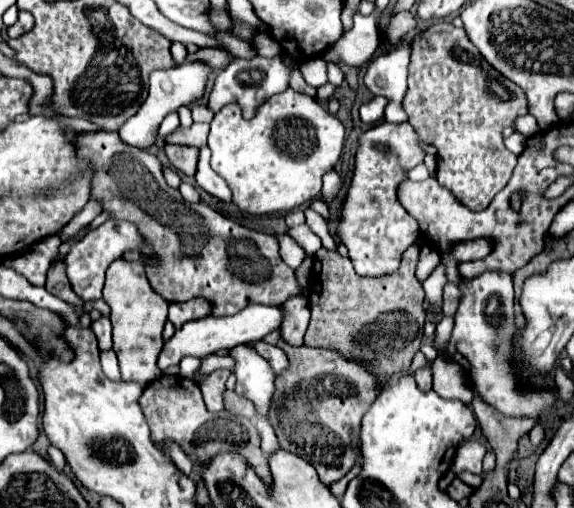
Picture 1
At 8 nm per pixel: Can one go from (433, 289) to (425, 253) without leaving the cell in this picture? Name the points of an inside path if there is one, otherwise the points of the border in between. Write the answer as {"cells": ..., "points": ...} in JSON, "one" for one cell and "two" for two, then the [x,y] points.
{"cells":"two","points":[[422,283],[424,282],[424,280],[426,280],[426,278],[430,277],[430,274],[432,274],[432,272],[434,272],[439,260]]}

